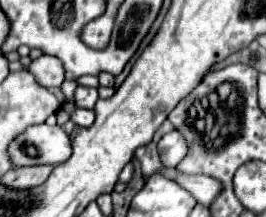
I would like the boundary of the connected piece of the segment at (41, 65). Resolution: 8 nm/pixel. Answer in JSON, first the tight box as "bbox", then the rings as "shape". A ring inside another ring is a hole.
{"bbox":[28,56,64,88],"shape":[[[40,56],[36,58],[28,70],[36,76],[36,80],[40,84],[44,84],[46,88],[54,88],[60,86],[64,82],[64,66],[60,64],[60,60],[56,60],[56,56]]]}

